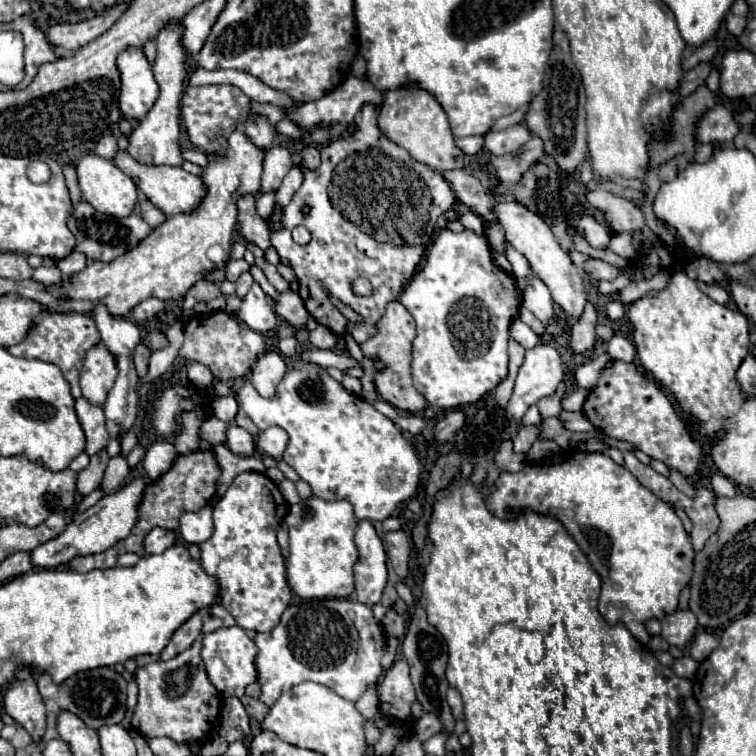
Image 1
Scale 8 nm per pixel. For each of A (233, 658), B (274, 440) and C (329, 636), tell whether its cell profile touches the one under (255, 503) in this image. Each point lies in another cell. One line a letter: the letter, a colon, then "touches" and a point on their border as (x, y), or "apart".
A: touches (244, 629)
B: apart
C: touches (275, 625)

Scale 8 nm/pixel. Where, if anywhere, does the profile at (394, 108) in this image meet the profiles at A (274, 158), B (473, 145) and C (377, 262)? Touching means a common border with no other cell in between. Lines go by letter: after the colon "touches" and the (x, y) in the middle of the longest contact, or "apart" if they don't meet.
A: apart
B: touches (460, 148)
C: touches (402, 147)

